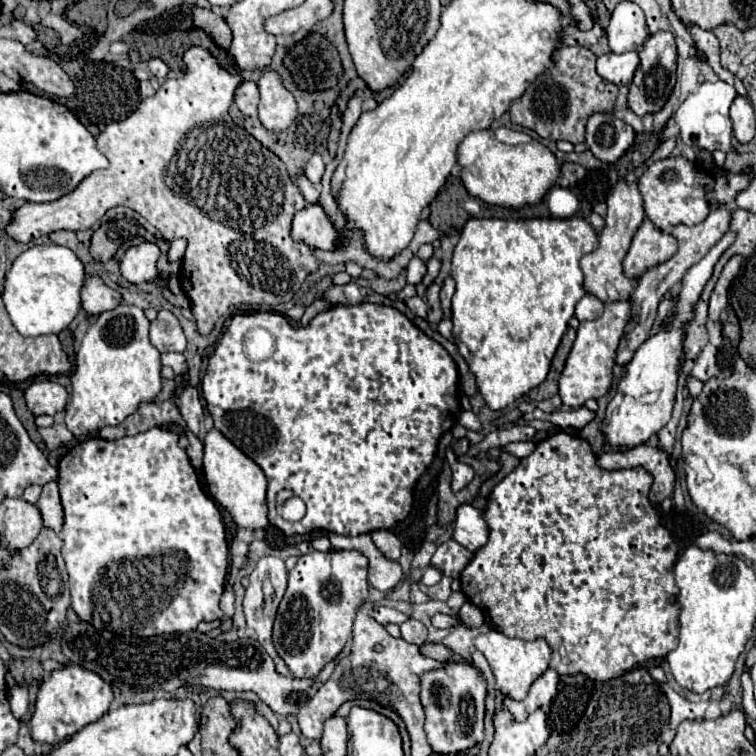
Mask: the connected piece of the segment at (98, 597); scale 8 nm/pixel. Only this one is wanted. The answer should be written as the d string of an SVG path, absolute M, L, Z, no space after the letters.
M152 427L144 433L122 437L118 441L106 441L100 437L86 439L72 447L58 465L58 485L60 485L60 497L64 507L64 527L58 533L58 537L64 541L62 545L62 557L66 563L66 571L70 577L70 595L72 595L72 609L78 613L80 619L88 621L96 629L108 629L114 633L126 633L126 635L138 635L138 637L154 637L164 633L186 633L196 631L198 623L212 623L224 617L220 609L220 597L224 593L226 573L228 573L228 541L226 541L226 529L222 523L222 515L208 497L196 477L196 471L186 455L184 449L178 447L178 435L160 427Z

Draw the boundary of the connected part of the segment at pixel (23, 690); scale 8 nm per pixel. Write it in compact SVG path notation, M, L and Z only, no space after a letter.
M14 685L14 687L10 687L8 699L10 699L10 709L12 709L14 717L22 719L22 715L24 715L24 713L28 711L28 707L30 707L28 685Z

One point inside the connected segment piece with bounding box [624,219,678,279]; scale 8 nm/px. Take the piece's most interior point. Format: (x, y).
(650, 246)

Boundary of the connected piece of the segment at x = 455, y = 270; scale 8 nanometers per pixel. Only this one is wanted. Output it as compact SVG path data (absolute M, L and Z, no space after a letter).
M548 217L548 219L470 219L464 225L464 229L460 233L460 241L454 247L454 257L452 257L452 279L456 281L456 293L452 297L452 323L454 323L452 333L458 341L458 351L466 359L466 363L470 365L472 373L476 375L478 389L480 389L480 393L482 393L482 397L490 409L494 409L494 411L504 409L506 405L514 403L522 395L530 393L530 389L538 387L546 379L546 375L550 371L552 357L560 345L562 335L566 333L568 321L574 317L574 307L586 295L580 259L586 253L594 251L596 247L598 247L598 235L580 217L570 217L570 219L554 219L554 217Z

